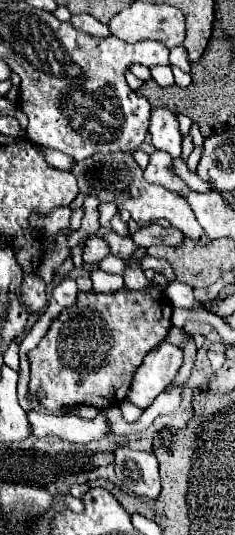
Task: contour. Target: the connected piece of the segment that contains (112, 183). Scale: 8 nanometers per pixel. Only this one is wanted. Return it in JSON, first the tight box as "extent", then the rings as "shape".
{"extent":[74,152,210,244],"shape":[[[110,152],[110,154],[94,154],[92,158],[80,160],[74,164],[74,176],[78,178],[78,188],[84,194],[94,194],[94,196],[104,196],[104,202],[116,204],[120,210],[128,210],[132,214],[132,220],[138,222],[140,226],[152,224],[160,218],[168,220],[174,228],[178,228],[184,238],[190,238],[198,244],[210,244],[210,238],[204,234],[200,228],[192,208],[188,202],[166,188],[160,188],[156,184],[150,184],[142,176],[142,168],[136,164],[130,152]]]}

